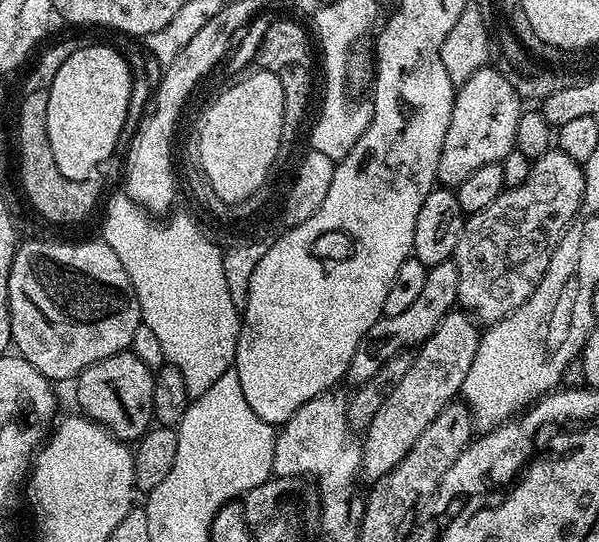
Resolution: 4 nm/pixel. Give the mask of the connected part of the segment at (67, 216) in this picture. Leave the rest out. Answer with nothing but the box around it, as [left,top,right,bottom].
[18,89,98,225]

